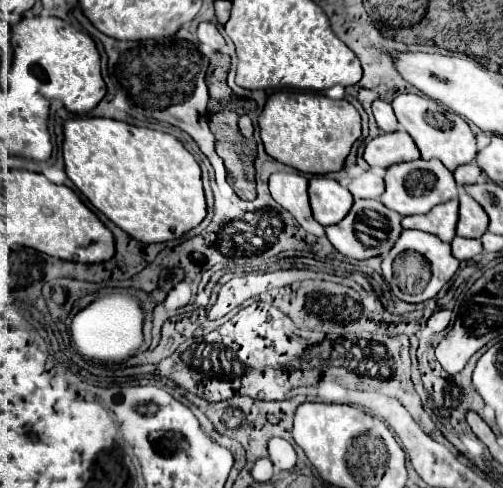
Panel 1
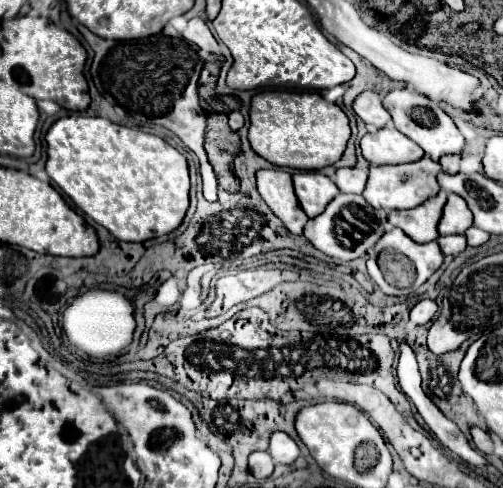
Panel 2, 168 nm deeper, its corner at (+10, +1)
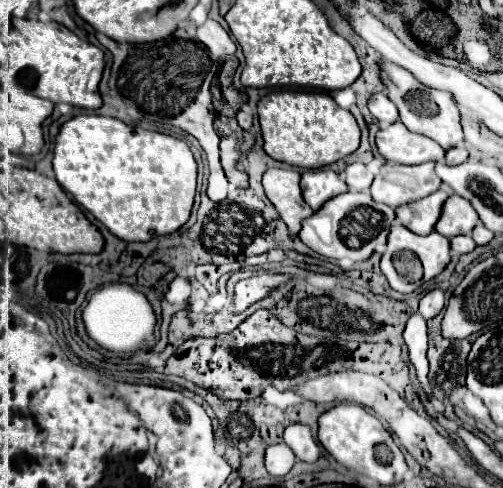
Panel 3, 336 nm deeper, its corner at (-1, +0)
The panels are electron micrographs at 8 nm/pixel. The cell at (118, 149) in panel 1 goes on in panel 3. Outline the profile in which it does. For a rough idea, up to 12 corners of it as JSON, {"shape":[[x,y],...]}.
{"shape":[[114,117],[60,129],[56,181],[122,241],[190,217],[182,139]]}

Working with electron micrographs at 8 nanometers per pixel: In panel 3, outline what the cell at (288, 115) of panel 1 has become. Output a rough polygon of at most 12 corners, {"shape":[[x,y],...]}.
{"shape":[[322,91],[260,99],[264,151],[320,169],[354,153],[354,115]]}

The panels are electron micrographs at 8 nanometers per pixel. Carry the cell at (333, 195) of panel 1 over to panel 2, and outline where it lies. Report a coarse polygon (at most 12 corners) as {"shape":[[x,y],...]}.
{"shape":[[295,172],[299,204],[319,216],[339,194],[321,172]]}

